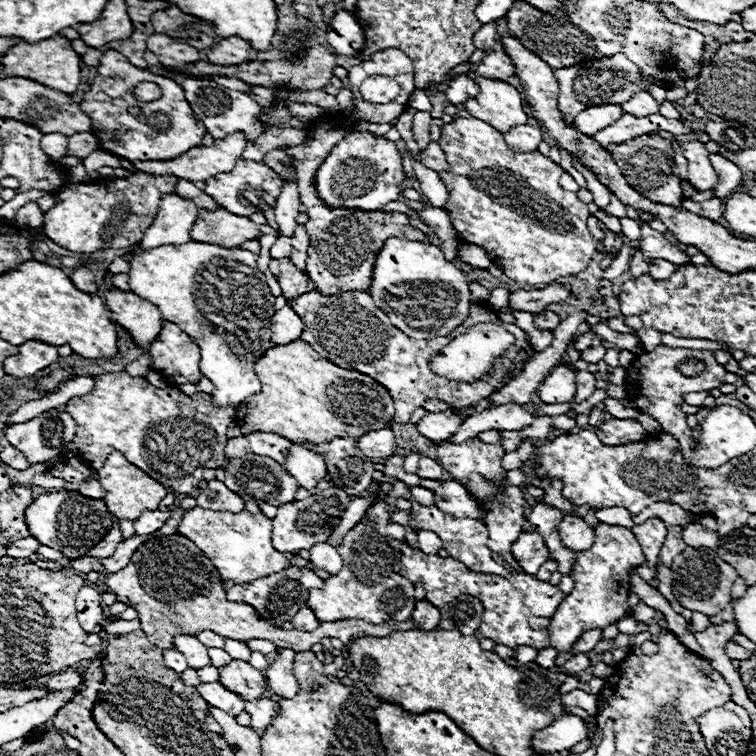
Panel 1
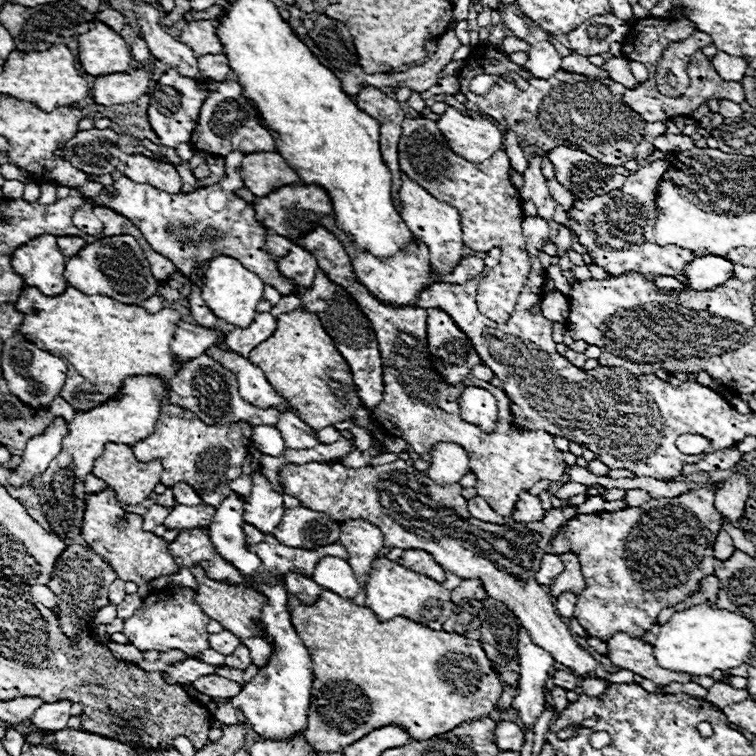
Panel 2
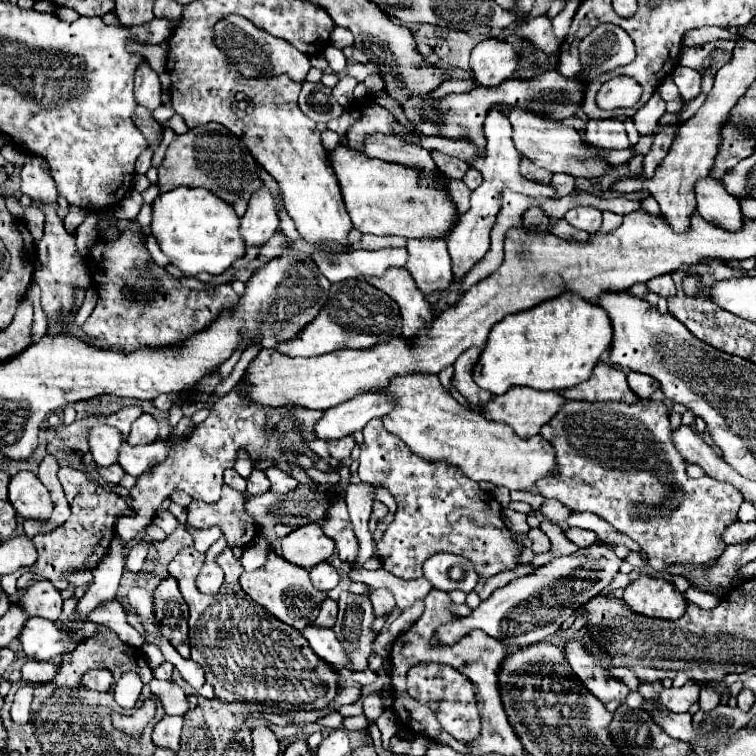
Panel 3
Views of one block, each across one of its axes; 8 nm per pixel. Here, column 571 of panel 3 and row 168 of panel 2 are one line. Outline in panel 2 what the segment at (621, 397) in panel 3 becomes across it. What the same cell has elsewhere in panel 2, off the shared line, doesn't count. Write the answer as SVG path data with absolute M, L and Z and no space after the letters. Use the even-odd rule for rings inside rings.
M364 86L356 94L356 104L362 108L366 114L378 120L380 124L380 152L382 158L392 174L392 198L396 210L400 210L400 200L398 200L398 186L402 184L402 172L398 166L398 140L402 134L402 120L404 120L404 110L400 108L398 100L390 98L384 94L380 88L374 86Z

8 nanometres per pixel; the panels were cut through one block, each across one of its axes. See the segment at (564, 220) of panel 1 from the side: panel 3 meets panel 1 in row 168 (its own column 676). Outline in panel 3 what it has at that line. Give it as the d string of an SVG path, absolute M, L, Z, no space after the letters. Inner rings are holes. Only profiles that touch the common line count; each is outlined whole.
M638 400L634 404L626 404L626 402L566 402L562 406L562 410L558 412L556 418L552 418L550 424L546 424L542 428L542 438L546 442L552 444L554 452L556 452L556 470L552 472L552 476L546 476L542 478L540 482L536 482L536 488L538 492L544 496L544 498L556 498L560 500L564 506L568 506L570 510L574 512L592 512L596 516L600 516L602 520L606 520L616 532L620 534L626 534L630 536L632 540L636 540L642 550L648 554L648 564L654 568L654 572L662 572L666 566L670 564L678 564L678 562L690 562L690 564L708 564L716 558L720 558L720 554L724 552L726 544L722 540L722 534L724 530L728 528L728 524L732 524L736 520L736 514L738 514L738 508L742 504L742 496L738 494L738 490L734 490L730 484L724 484L724 482L718 482L718 480L712 480L708 476L704 478L690 478L686 474L686 462L684 458L680 456L680 452L674 448L674 442L672 442L672 428L670 428L670 410L668 406L662 402L662 400Z

